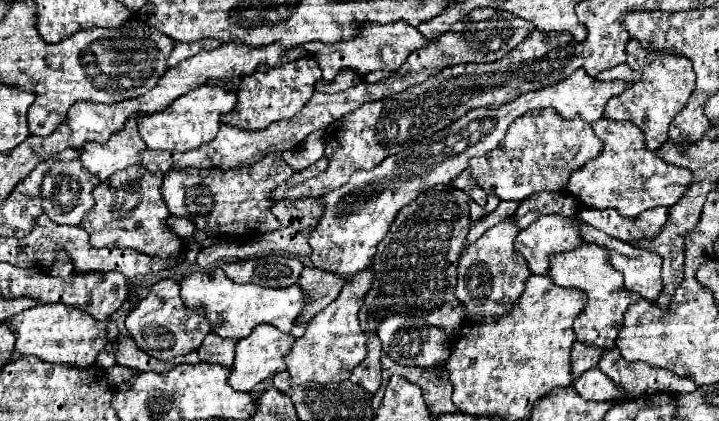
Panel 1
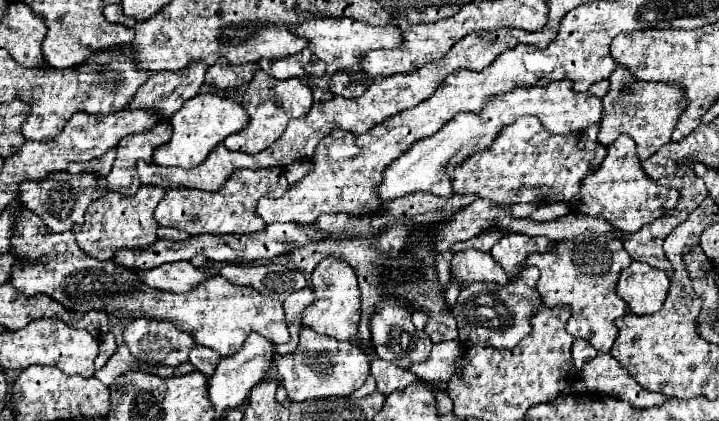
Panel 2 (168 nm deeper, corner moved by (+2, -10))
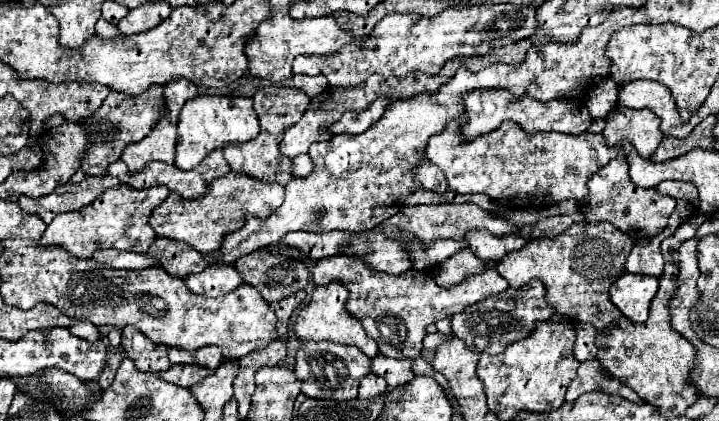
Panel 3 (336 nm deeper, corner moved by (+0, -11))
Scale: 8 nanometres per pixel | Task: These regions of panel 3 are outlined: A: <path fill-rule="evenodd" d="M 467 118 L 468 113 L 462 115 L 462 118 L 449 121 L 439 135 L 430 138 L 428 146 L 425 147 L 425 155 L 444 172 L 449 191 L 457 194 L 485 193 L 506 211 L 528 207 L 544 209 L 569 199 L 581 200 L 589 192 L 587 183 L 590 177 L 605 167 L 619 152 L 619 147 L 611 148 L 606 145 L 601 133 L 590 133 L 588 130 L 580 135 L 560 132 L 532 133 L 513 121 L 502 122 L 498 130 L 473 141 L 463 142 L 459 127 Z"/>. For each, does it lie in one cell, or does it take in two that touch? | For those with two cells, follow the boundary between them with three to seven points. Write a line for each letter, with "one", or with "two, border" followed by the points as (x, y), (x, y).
A: one

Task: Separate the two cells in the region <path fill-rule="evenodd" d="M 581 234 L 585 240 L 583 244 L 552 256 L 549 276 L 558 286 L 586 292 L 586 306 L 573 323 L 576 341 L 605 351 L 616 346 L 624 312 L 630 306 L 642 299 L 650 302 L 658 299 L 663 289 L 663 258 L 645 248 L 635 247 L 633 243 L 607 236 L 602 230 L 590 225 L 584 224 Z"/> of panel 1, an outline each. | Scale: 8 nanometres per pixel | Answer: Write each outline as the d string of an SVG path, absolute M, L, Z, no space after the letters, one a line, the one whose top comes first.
M583 225L581 228L582 238L585 242L595 243L604 248L609 256L613 268L623 276L624 287L631 292L642 296L646 301L655 302L663 289L661 271L663 269L663 258L655 252L646 251L645 248L635 247L633 243L624 242L612 236L607 236L602 230L593 228L590 225Z
M584 241L572 250L552 256L549 276L558 286L578 288L578 291L586 292L586 306L573 323L576 341L604 351L614 348L623 325L624 312L643 298L624 287L622 274L613 268L604 248Z

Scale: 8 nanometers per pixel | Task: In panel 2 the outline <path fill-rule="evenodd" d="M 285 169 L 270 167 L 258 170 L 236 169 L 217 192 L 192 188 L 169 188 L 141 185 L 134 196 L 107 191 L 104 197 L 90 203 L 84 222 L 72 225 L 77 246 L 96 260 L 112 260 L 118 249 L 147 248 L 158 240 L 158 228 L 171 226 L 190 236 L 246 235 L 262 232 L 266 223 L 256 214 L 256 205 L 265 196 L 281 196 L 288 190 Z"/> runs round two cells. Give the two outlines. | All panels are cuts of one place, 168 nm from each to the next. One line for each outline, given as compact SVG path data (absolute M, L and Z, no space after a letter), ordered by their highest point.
M270 167L258 170L248 168L236 169L229 176L224 186L217 192L206 192L192 188L169 188L157 210L154 218L158 226L171 226L187 232L190 236L200 234L212 235L246 235L262 232L266 223L256 214L256 205L265 196L281 196L288 190L289 182L285 169Z
M141 185L134 196L123 196L119 192L107 191L104 197L97 198L90 203L84 215L84 222L72 225L72 233L75 234L77 246L85 254L96 260L112 260L115 251L118 249L138 249L147 248L158 240L157 232L159 226L154 218L154 210L157 210L158 203L164 198L166 189L161 186Z

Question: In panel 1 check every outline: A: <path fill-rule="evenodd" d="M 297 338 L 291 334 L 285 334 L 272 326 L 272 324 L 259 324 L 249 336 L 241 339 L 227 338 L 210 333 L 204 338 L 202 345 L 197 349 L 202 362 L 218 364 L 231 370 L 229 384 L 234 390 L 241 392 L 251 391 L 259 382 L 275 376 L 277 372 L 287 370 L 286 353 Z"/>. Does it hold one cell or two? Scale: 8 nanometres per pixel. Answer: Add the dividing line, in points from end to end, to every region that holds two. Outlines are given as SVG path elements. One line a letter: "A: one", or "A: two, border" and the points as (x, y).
A: two, border (239, 339), (235, 344), (233, 363), (230, 368)

